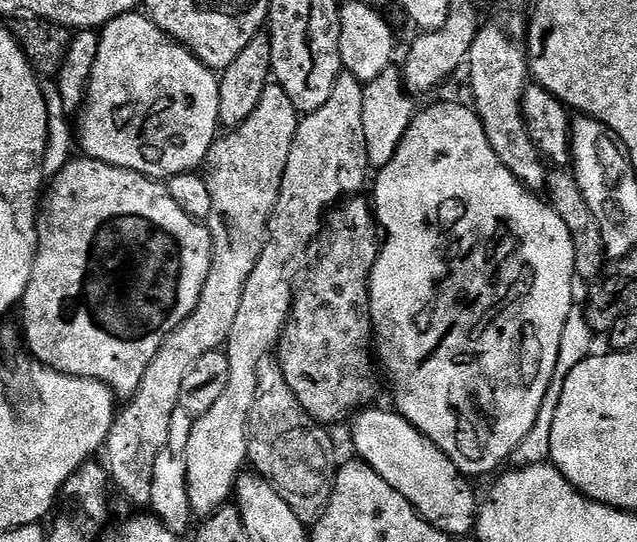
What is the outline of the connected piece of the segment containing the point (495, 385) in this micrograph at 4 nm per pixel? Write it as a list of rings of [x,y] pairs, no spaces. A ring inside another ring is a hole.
[[[437,103],[434,107],[427,108],[426,111],[418,110],[413,116],[413,123],[407,129],[395,157],[391,157],[391,161],[387,161],[387,165],[380,168],[376,175],[377,184],[373,187],[373,195],[371,194],[371,210],[375,216],[376,226],[383,232],[383,242],[380,244],[373,271],[369,274],[369,312],[373,318],[376,358],[379,360],[380,366],[381,363],[385,366],[385,371],[389,374],[390,381],[393,382],[393,399],[397,402],[395,410],[398,415],[402,415],[407,422],[423,432],[460,469],[462,475],[474,477],[473,475],[485,475],[488,471],[496,472],[498,470],[496,467],[504,459],[508,460],[512,456],[513,450],[523,441],[523,437],[527,437],[527,433],[531,433],[531,425],[535,425],[535,417],[539,417],[543,397],[547,397],[547,385],[551,385],[551,377],[555,373],[555,361],[559,361],[559,340],[563,337],[563,325],[567,325],[567,317],[571,317],[571,313],[575,310],[575,303],[573,303],[573,283],[575,284],[577,279],[575,241],[571,241],[571,233],[567,230],[567,225],[563,225],[563,217],[559,217],[559,213],[555,213],[553,206],[538,192],[528,191],[517,180],[515,173],[511,173],[511,169],[507,169],[507,165],[503,165],[503,161],[499,161],[495,149],[491,149],[491,141],[487,141],[487,133],[483,129],[481,118],[477,116],[477,112],[473,110],[472,106],[466,104],[464,107],[461,103]]]

